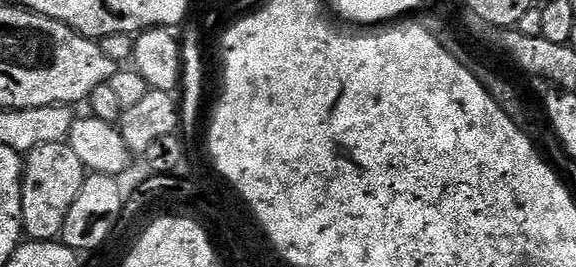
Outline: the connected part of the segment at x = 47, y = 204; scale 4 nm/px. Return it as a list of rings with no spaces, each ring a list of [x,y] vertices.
[[[70,142],[37,145],[26,152],[23,159],[23,184],[21,185],[21,217],[26,238],[31,241],[55,241],[62,236],[65,217],[81,193],[81,185],[89,172],[81,157],[73,153]]]

